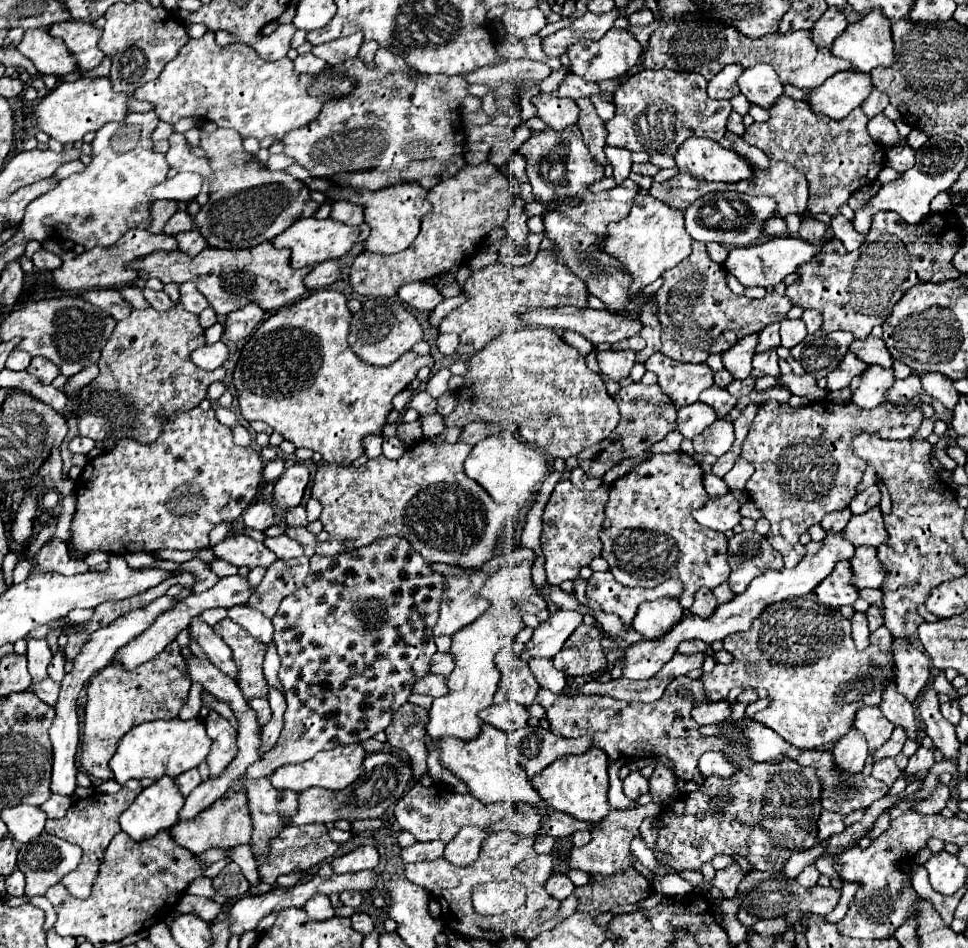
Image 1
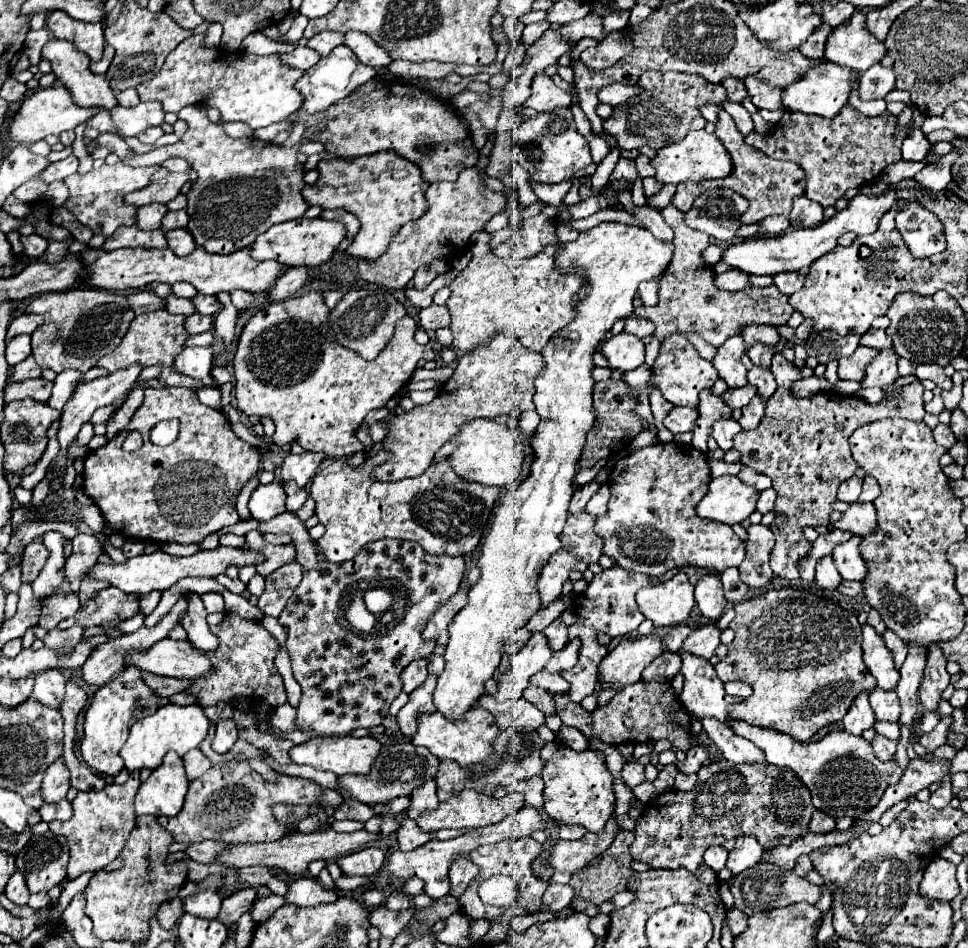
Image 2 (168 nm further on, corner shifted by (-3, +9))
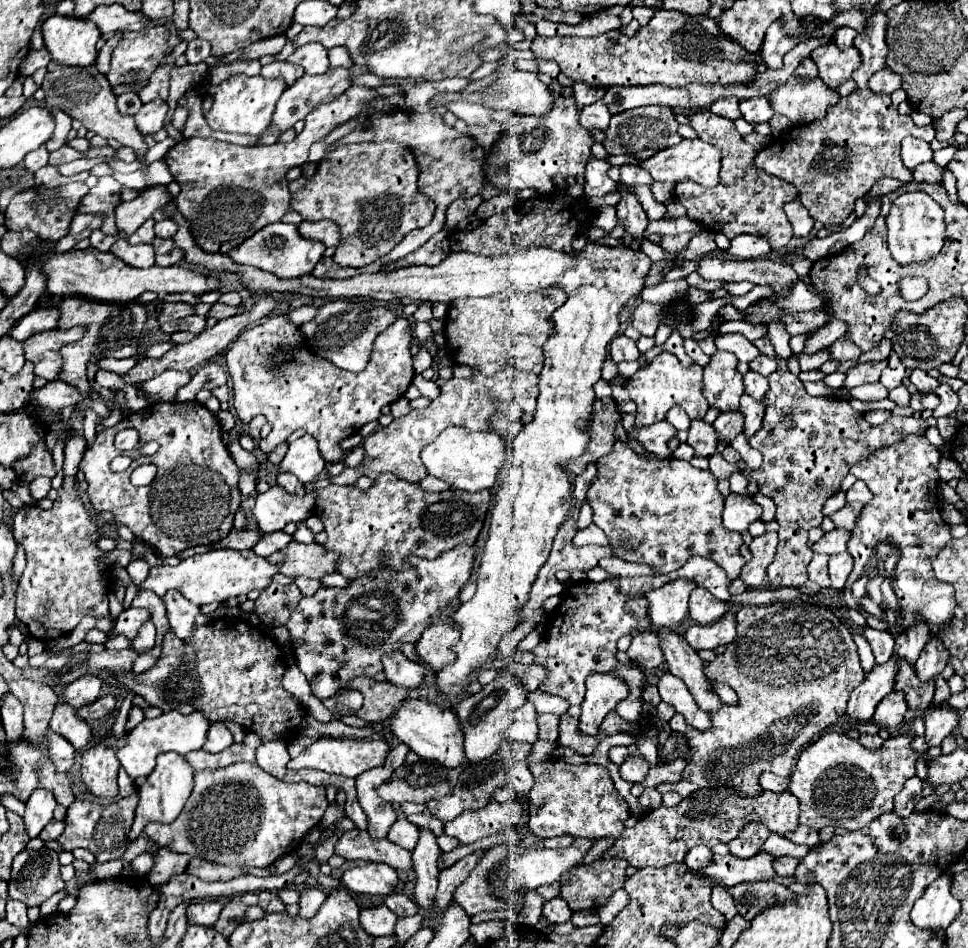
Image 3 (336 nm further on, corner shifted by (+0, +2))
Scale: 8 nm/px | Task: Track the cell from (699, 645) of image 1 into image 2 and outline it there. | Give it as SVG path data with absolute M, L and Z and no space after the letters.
M676 625L676 627L672 627L672 629L668 631L668 635L664 637L666 649L672 651L672 653L676 653L676 651L682 647L684 639L686 639L690 633L692 633L692 629L690 629L688 625Z

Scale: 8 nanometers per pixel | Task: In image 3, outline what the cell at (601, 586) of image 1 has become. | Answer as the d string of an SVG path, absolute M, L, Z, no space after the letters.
M703 556L689 558L681 570L671 572L667 576L609 578L603 582L583 580L583 582L573 584L567 590L567 594L563 592L561 606L557 606L553 612L549 612L547 630L543 634L541 644L537 648L533 648L533 652L537 656L535 660L549 668L547 680L543 682L541 690L563 696L569 700L569 704L581 704L583 696L585 696L587 674L613 670L613 672L619 672L619 676L623 676L623 680L627 680L627 684L631 688L631 696L617 706L619 716L623 716L625 720L639 720L639 712L641 712L641 704L643 704L641 695L646 686L646 676L640 668L619 664L615 658L617 640L625 634L631 634L637 628L637 618L625 606L633 596L639 596L641 592L655 590L655 588L659 588L675 578L689 578L697 586L705 586L719 600L723 600L723 602L731 600L731 594L727 590L731 580L727 578L725 570L719 564L715 564L713 560L703 558Z

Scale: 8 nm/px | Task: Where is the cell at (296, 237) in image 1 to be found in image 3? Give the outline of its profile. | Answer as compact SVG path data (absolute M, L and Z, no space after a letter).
M279 222L279 224L271 224L271 226L255 232L255 236L251 236L251 240L245 240L239 248L231 250L229 256L237 264L255 266L259 270L275 274L277 278L299 278L299 276L313 272L315 264L323 258L323 252L325 252L323 242L303 238L299 234L297 226Z

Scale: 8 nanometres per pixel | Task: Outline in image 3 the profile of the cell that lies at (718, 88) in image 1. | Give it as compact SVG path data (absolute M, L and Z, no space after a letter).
M721 98L721 100L715 100L709 108L713 114L719 114L723 118L729 118L729 120L735 120L735 118L741 118L741 112L739 112L739 100L735 98Z

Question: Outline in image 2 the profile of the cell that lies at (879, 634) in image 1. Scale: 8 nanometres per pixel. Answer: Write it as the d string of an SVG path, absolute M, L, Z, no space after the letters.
M886 631L884 633L884 643L886 643L886 647L890 649L890 653L892 653L892 657L894 657L894 667L896 669L900 669L902 667L902 661L906 659L906 643L902 641L902 639L898 639L894 633L890 633L890 631Z

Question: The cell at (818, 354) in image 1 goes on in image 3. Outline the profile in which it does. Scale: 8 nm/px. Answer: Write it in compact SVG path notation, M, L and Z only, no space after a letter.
M839 338L837 342L833 342L827 350L829 350L831 360L835 360L835 362L849 362L849 360L857 362L859 354L861 354L859 348L855 348L849 340L843 340L843 338Z

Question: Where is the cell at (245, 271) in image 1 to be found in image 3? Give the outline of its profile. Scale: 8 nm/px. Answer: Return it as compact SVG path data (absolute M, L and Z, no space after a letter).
M87 248L83 252L71 250L65 254L51 254L47 264L43 266L47 274L47 292L53 296L83 296L89 300L99 302L133 302L145 290L167 294L167 290L199 290L191 292L201 296L205 292L221 290L221 280L213 276L205 276L199 270L191 270L185 266L149 266L149 268L133 268L127 266L123 260L113 256L111 252L99 252L95 248Z

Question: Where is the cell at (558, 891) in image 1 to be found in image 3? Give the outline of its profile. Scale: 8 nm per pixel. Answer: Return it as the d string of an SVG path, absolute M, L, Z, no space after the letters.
M559 896L543 904L543 916L553 924L563 924L571 918L571 910L569 910L569 904Z

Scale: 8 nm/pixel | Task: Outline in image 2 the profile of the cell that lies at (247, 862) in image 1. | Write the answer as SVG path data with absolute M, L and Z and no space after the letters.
M202 841L202 843L194 843L194 845L188 845L188 849L184 851L192 861L198 861L198 863L210 863L214 861L222 849L226 849L228 845L224 843L218 843L218 841Z

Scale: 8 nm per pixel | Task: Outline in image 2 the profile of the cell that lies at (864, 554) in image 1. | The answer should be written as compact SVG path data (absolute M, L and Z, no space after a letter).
M854 535L850 541L838 545L832 553L834 563L838 565L838 573L842 579L848 581L862 581L866 577L866 563L860 557L858 551L858 541L862 541L862 537Z

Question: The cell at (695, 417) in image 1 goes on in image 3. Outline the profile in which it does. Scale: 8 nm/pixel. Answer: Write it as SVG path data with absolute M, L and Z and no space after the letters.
M665 420L655 422L655 424L651 424L651 426L645 426L645 428L641 428L641 430L633 428L633 432L631 432L631 436L637 438L637 440L639 440L651 454L655 454L657 458L669 458L669 456L671 456L671 450L667 448L667 442L669 442L675 434L677 434L677 430L675 430L669 422L665 422Z

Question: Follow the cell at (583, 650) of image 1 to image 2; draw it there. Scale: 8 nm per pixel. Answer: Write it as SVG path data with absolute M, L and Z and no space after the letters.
M572 641L570 645L566 645L562 651L556 651L552 655L552 659L546 663L546 673L558 673L558 671L566 671L572 665L576 665L578 661L578 641Z

